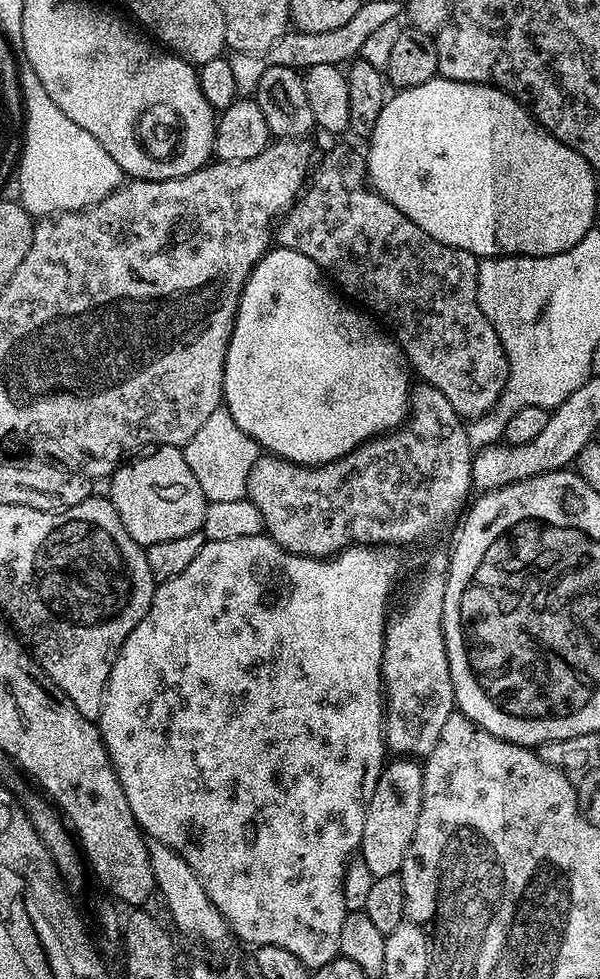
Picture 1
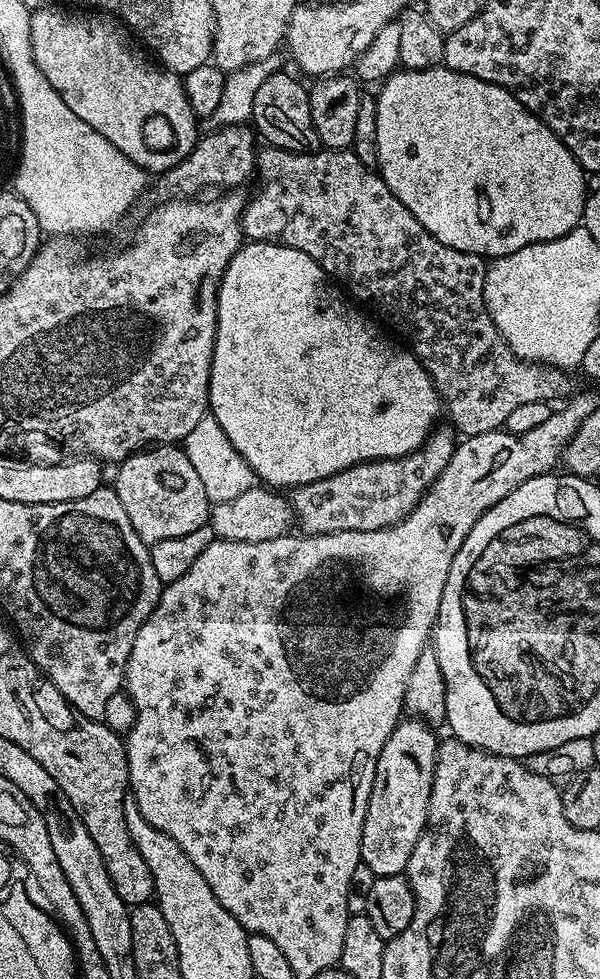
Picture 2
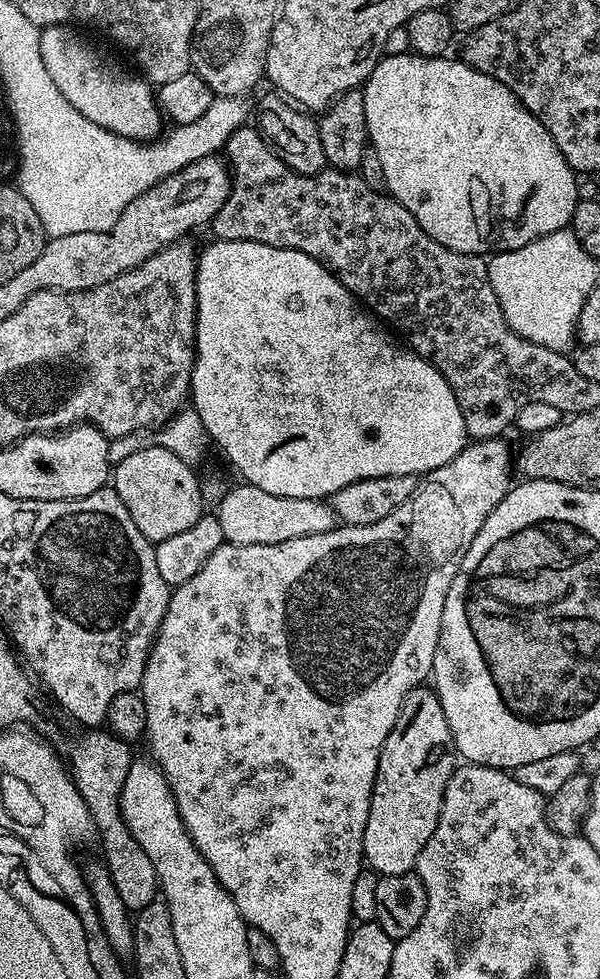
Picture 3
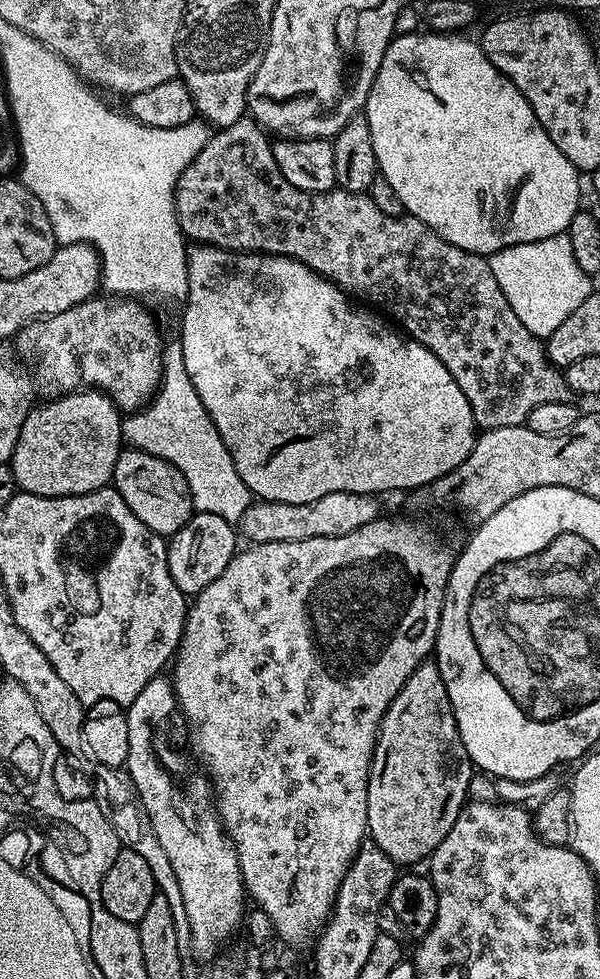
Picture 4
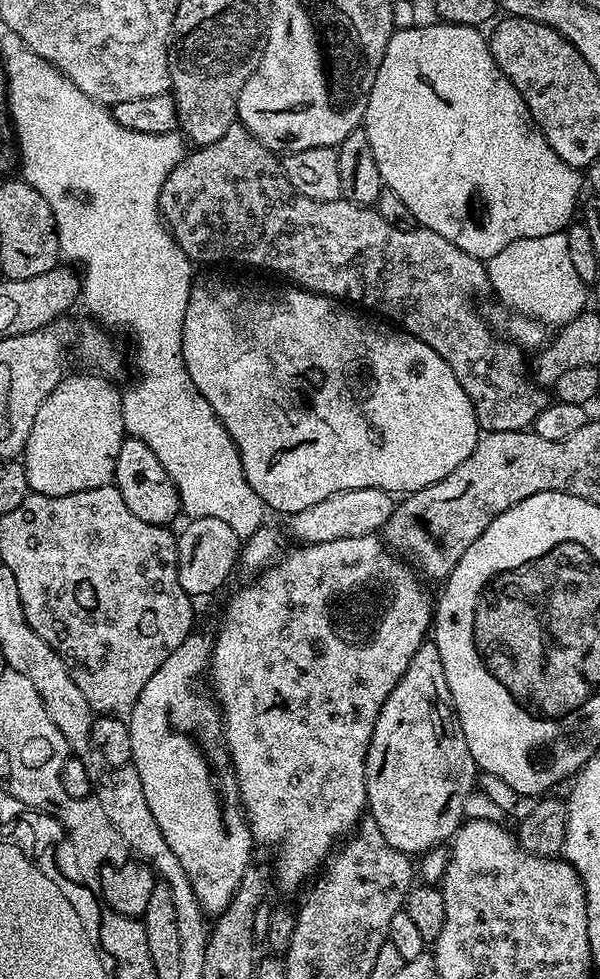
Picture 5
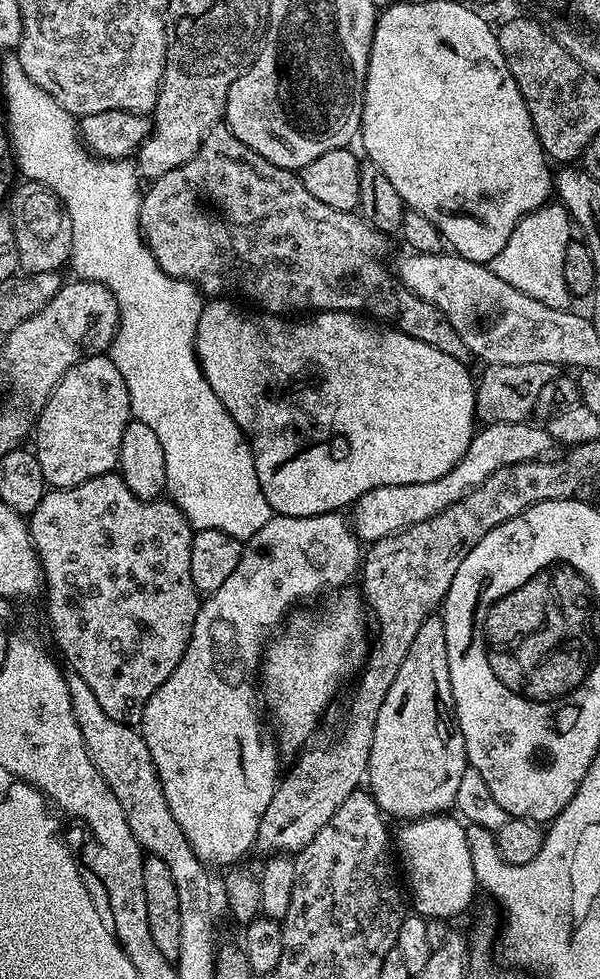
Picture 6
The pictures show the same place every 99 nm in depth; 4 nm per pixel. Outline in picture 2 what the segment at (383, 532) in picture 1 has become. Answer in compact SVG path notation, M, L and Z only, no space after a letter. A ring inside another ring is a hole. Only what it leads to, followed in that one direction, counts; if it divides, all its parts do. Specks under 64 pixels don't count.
M440 426L427 433L422 446L410 454L393 460L355 464L330 478L291 489L290 503L298 528L300 524L299 531L309 536L321 536L335 532L382 530L400 523L416 509L416 504L442 470L446 470L457 443L453 429Z

